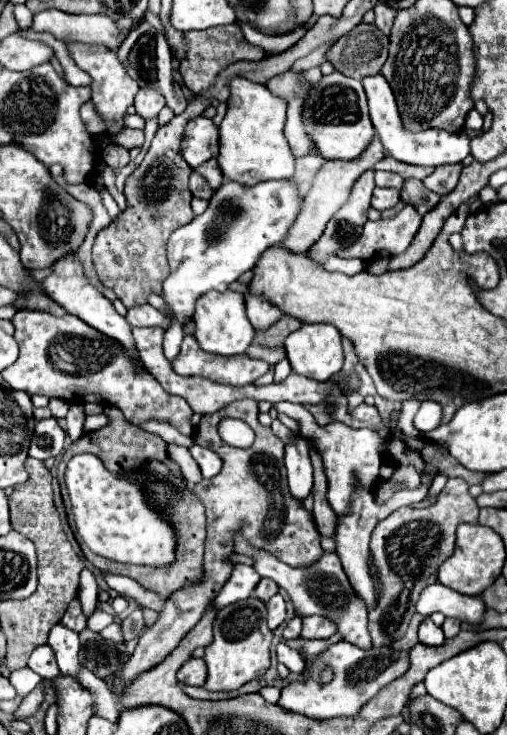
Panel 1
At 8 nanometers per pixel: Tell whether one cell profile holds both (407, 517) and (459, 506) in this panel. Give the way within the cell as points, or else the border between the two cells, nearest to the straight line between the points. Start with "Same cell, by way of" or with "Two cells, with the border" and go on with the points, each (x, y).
Same cell, by way of (435, 516)

